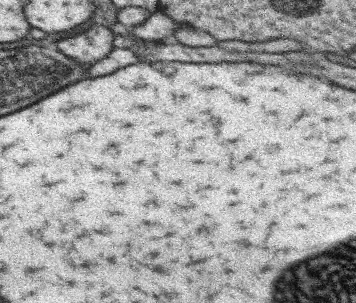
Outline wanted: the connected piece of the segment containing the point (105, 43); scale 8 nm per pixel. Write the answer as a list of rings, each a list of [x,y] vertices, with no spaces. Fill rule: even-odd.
[[[93,25],[88,30],[56,42],[56,49],[75,63],[89,65],[103,59],[111,50],[111,31],[102,25]]]

